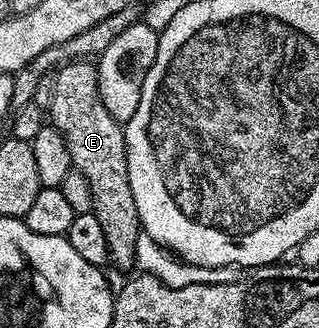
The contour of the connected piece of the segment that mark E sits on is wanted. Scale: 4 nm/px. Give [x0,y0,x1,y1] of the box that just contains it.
[47,61,143,271]

